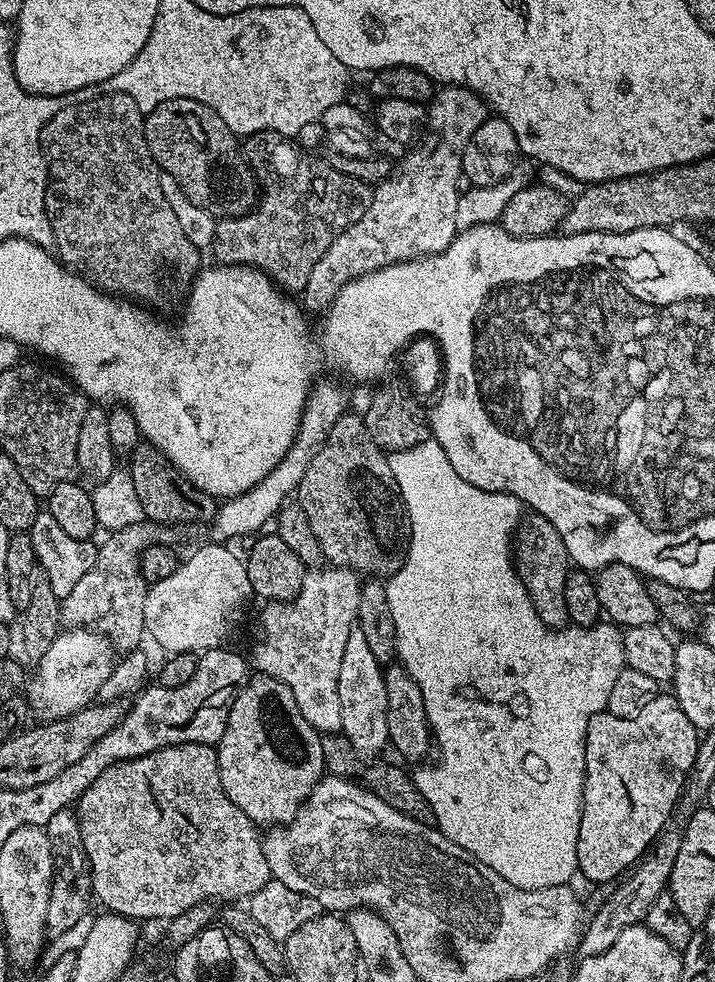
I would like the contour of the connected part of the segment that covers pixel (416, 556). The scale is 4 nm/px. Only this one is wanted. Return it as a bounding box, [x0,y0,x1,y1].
[386,438,626,890]

